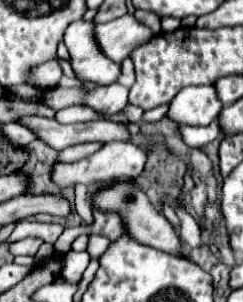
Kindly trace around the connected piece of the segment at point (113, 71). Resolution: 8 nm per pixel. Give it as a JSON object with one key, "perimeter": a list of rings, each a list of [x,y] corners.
{"perimeter":[[[73,22],[65,32],[65,46],[71,54],[71,66],[77,78],[101,86],[116,82],[121,76],[121,64],[107,58],[95,40],[95,22]]]}

